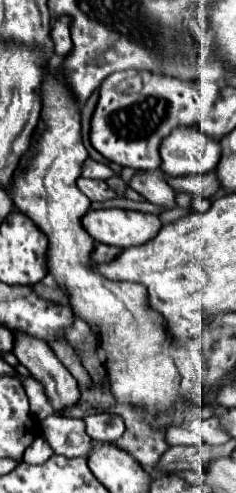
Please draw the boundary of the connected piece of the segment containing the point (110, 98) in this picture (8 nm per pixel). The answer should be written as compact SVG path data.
M116 71L100 85L100 99L90 121L90 143L108 161L130 169L160 167L158 145L178 125L196 125L218 97L218 83L182 81L150 71Z

